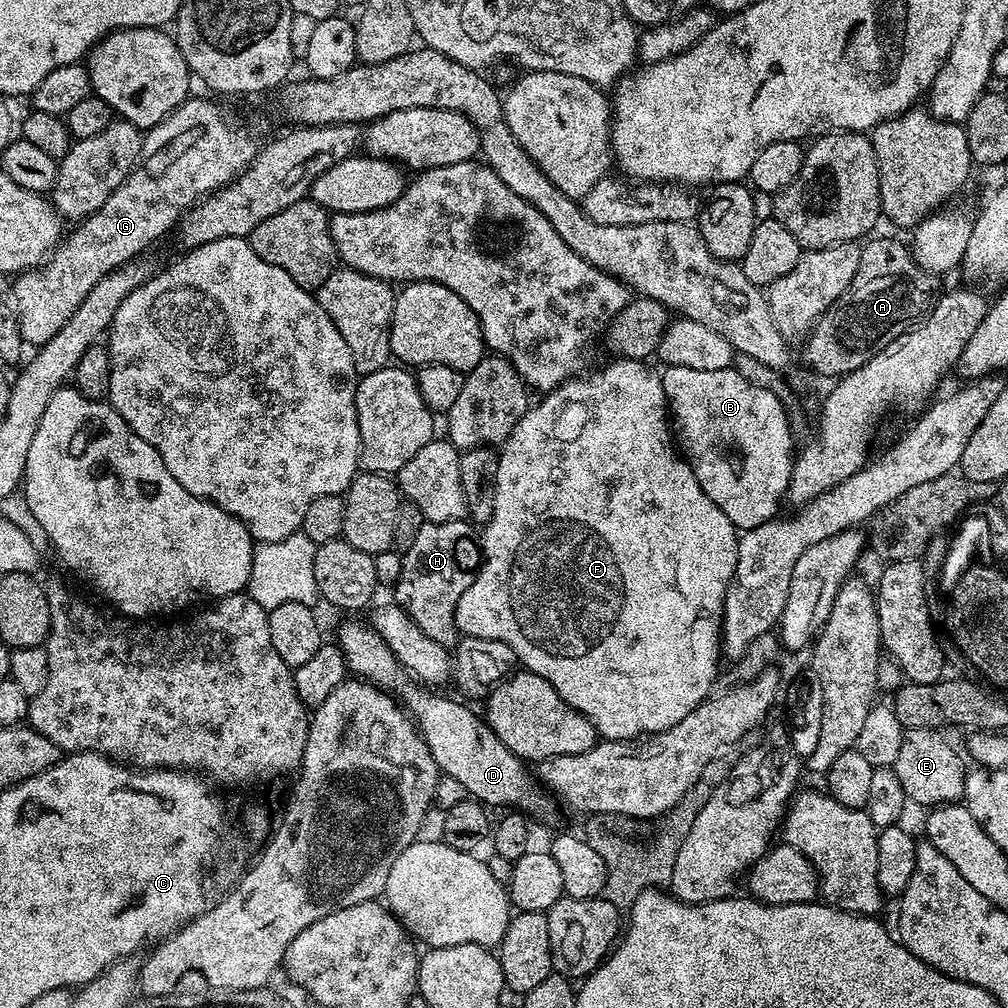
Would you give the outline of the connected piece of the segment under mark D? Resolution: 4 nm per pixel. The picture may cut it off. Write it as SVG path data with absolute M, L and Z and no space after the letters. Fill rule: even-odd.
M344 620L334 636L334 643L342 650L348 663L348 671L353 677L367 680L376 688L396 697L409 716L416 721L420 736L430 746L434 762L443 775L458 778L467 790L469 797L484 806L490 804L508 804L513 809L523 809L533 817L544 816L551 810L554 800L543 787L534 783L534 776L528 773L529 765L511 752L494 734L487 719L475 716L464 704L451 700L448 696L439 696L439 691L425 686L415 679L382 642L382 638L371 623L360 620Z

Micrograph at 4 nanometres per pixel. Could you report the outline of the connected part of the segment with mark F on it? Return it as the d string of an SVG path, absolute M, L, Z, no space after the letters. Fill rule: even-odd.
M616 358L611 362L613 364L608 364L605 368L598 369L597 372L590 373L591 371L589 371L587 374L572 377L564 384L559 384L554 391L540 398L537 404L535 401L529 407L528 413L518 422L518 426L514 426L510 438L504 441L499 449L500 461L498 462L498 478L496 479L496 493L494 494L494 514L490 518L490 522L483 525L482 528L480 571L476 573L474 582L470 582L470 590L466 590L466 594L462 594L462 598L458 598L456 630L457 633L464 636L477 636L478 638L490 638L498 642L506 642L506 646L510 646L510 650L514 650L517 661L527 671L538 674L538 678L546 678L546 682L550 682L550 686L554 686L554 690L558 690L558 694L565 704L581 712L595 726L597 733L603 739L636 742L643 737L652 736L656 732L670 730L670 726L678 726L678 722L682 722L682 718L686 718L686 714L690 714L692 708L697 708L702 701L709 699L710 693L713 691L711 688L712 683L716 680L716 667L719 666L720 660L722 661L720 619L724 617L726 590L730 586L730 578L734 574L734 566L738 558L738 530L730 522L730 518L726 518L726 514L722 514L722 510L718 510L718 506L714 506L714 502L710 502L706 490L702 490L702 486L698 486L698 478L694 478L694 470L688 465L687 460L684 459L674 443L674 432L670 427L668 399L664 393L664 381L661 373L659 371L655 372L650 366L651 363L643 360Z

